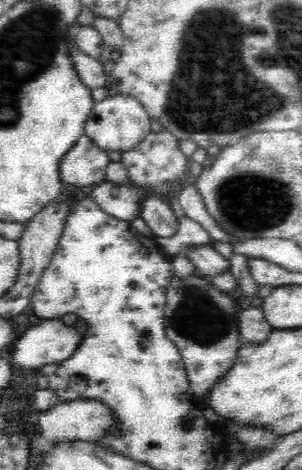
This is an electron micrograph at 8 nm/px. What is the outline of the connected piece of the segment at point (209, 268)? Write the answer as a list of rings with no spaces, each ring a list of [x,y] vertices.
[[[210,243],[185,246],[181,253],[193,263],[196,268],[195,273],[203,278],[209,278],[230,270],[230,262],[221,256]]]

